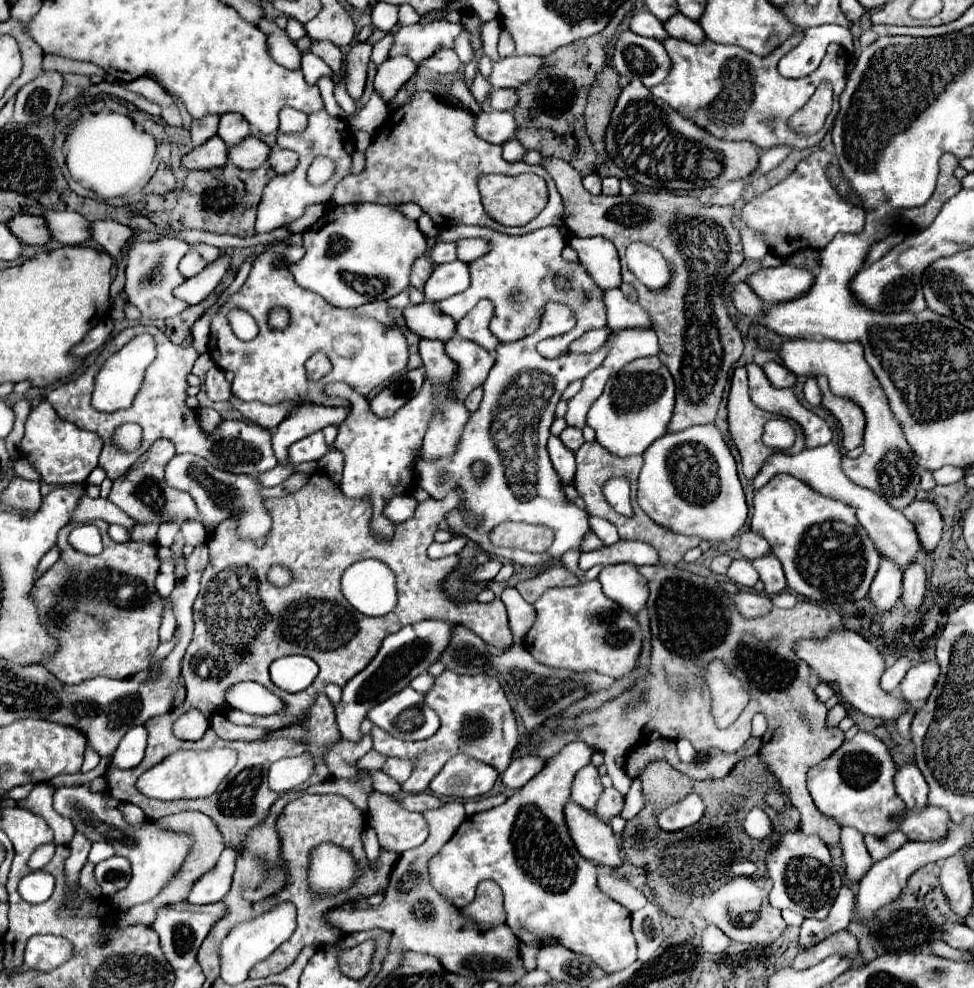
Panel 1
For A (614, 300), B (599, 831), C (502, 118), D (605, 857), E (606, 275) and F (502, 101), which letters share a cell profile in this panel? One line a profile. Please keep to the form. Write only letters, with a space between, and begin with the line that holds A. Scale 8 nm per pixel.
A
B D
C
E
F

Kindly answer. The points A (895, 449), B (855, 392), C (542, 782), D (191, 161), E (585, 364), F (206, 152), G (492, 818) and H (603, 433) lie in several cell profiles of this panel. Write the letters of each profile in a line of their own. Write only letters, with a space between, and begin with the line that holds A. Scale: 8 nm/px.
A B
C G
D F
E
H

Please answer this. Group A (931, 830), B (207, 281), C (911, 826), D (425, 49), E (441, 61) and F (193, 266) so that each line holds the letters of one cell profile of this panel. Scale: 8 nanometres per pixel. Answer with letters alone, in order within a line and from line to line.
A C
B
D
E
F

